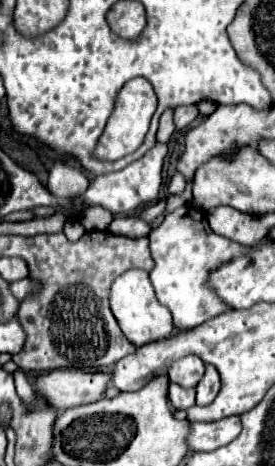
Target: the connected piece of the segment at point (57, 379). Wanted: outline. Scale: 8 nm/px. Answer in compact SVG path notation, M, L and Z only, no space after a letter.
M57 369L37 377L37 391L55 409L69 409L87 403L95 403L105 397L105 389L111 383L111 373L85 373L75 369Z

